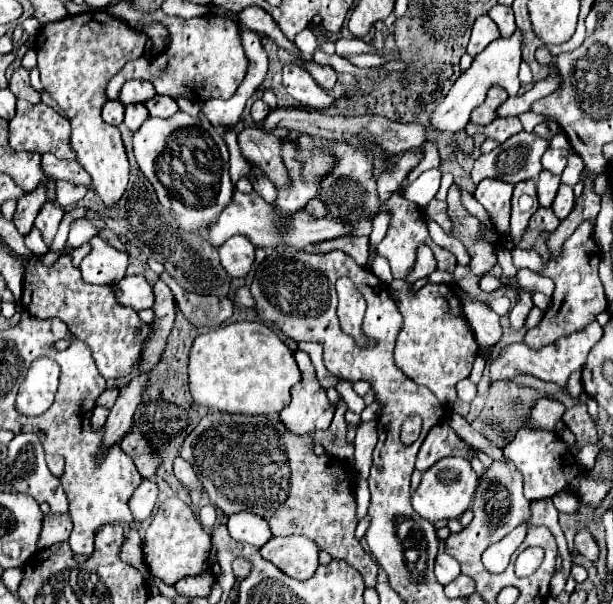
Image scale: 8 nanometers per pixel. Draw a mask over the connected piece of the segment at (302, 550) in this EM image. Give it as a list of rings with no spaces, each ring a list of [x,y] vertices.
[[[272,537],[260,549],[264,559],[298,581],[306,581],[316,573],[320,565],[318,553],[318,545],[308,537]]]

